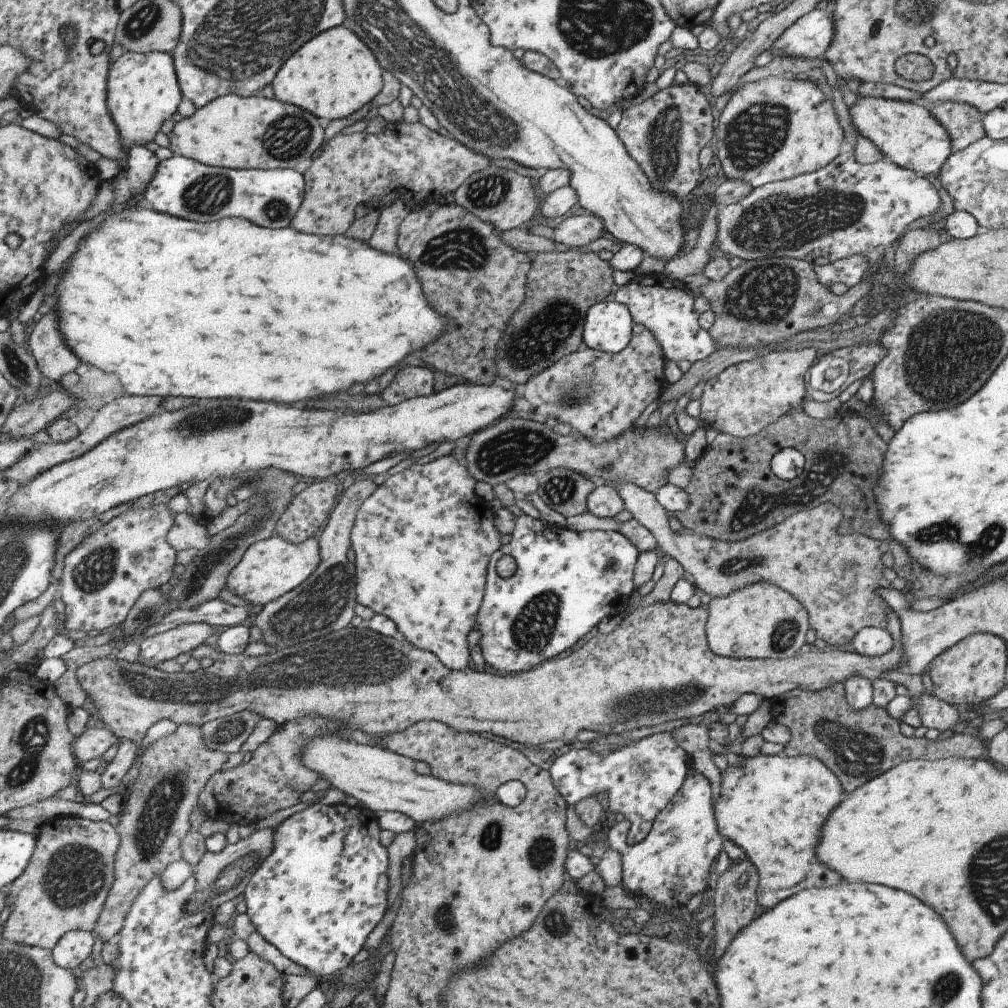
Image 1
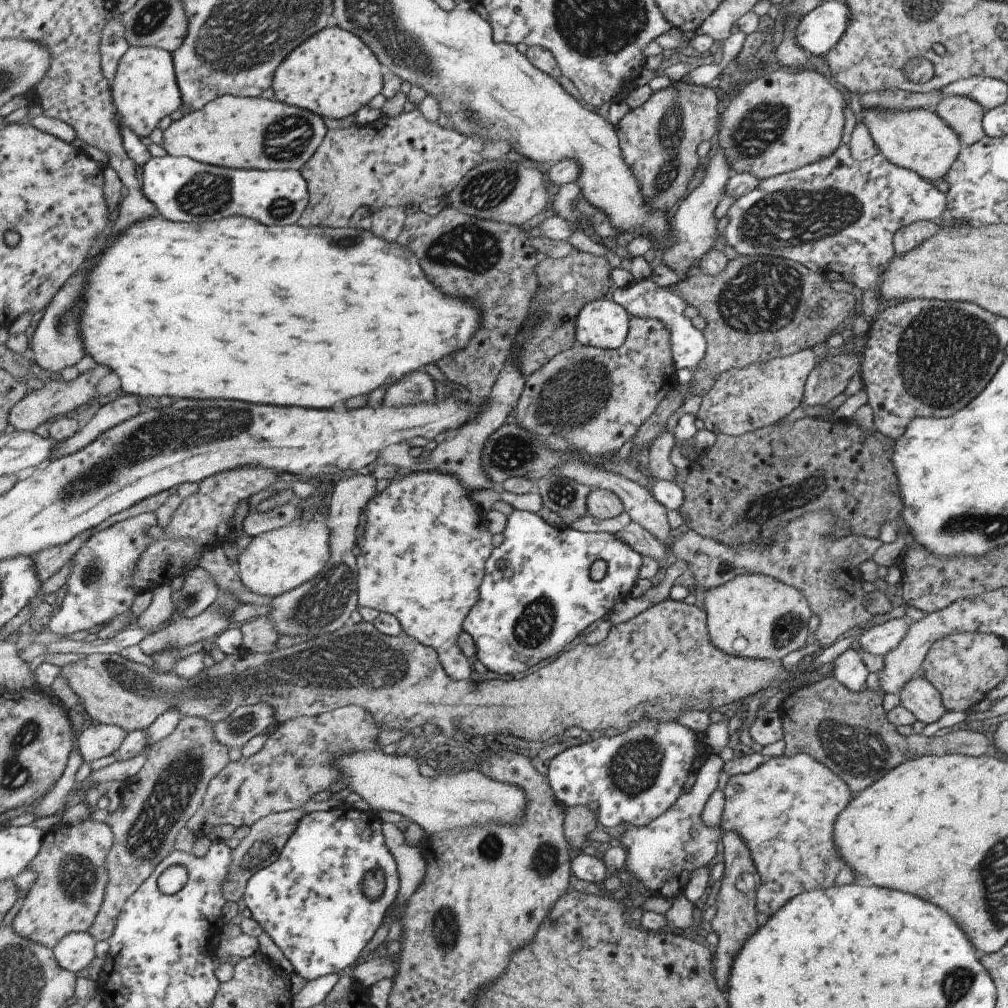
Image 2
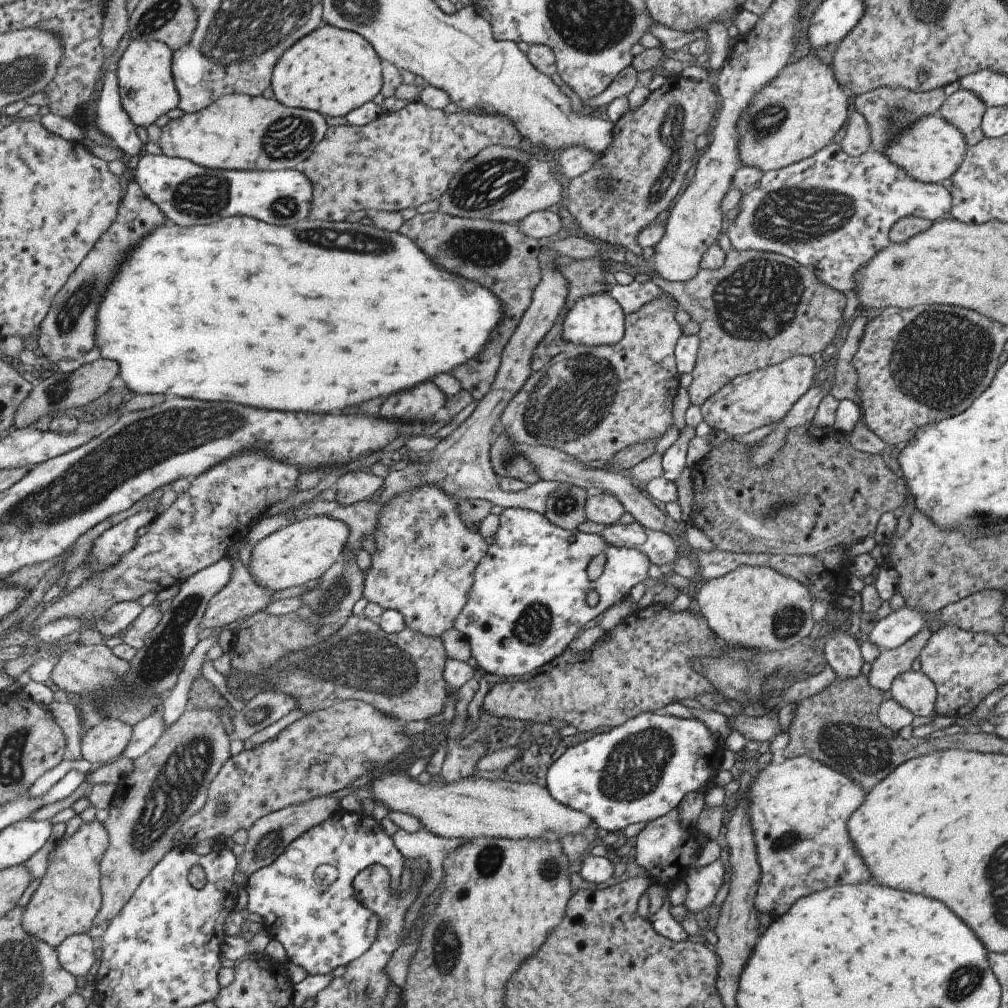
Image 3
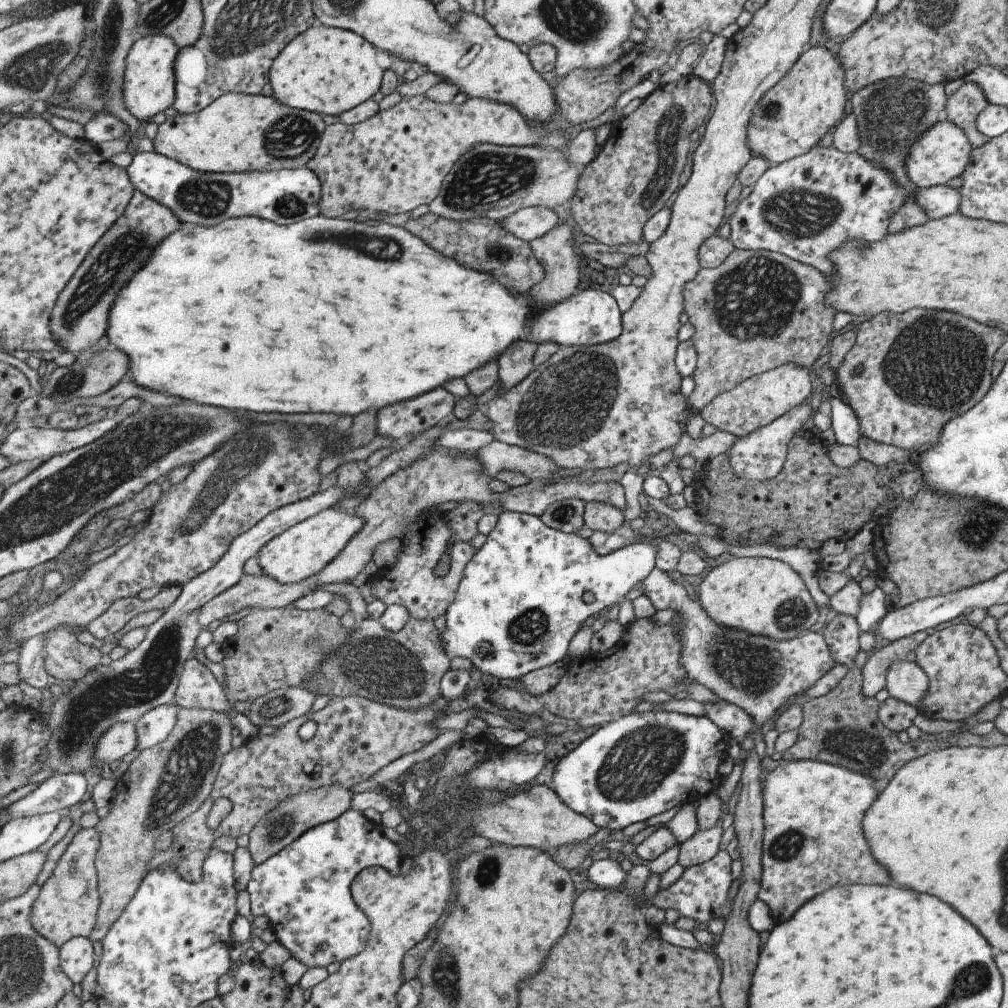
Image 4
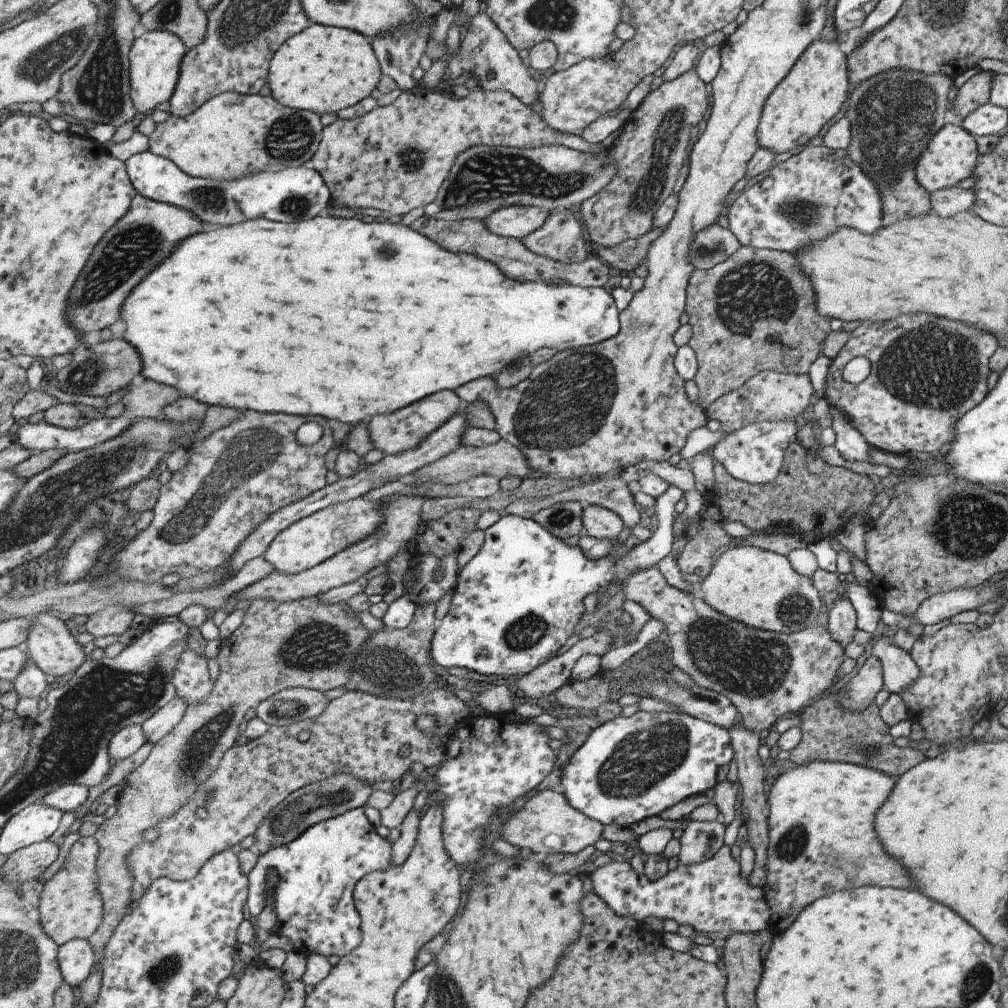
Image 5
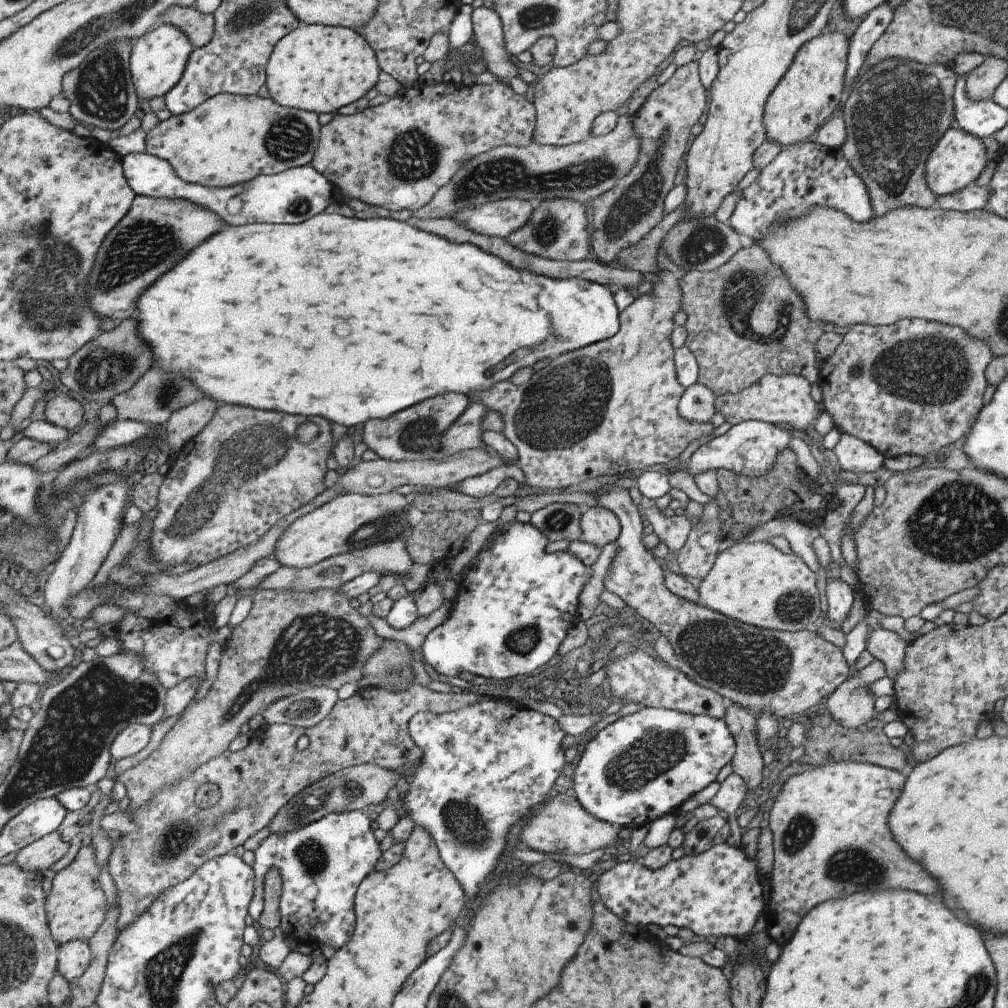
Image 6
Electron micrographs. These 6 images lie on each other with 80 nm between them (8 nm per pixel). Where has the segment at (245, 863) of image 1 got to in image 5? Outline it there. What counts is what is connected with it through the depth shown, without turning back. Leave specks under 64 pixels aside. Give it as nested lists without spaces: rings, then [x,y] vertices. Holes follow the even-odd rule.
[[[339,775],[331,779],[322,780],[296,790],[289,795],[279,806],[276,806],[260,824],[254,838],[256,842],[253,849],[258,856],[264,855],[272,848],[282,847],[296,838],[299,838],[308,828],[315,826],[318,822],[338,817],[347,811],[364,807],[367,799],[374,790],[366,783],[371,781],[360,781],[352,775]]]

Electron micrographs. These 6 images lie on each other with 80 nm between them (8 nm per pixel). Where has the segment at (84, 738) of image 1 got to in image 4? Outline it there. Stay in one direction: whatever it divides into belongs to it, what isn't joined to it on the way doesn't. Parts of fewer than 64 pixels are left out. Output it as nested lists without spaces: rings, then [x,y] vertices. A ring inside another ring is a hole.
[[[119,723],[112,726],[105,734],[98,738],[94,748],[94,758],[101,764],[111,764],[121,760],[125,754],[136,748],[139,743],[136,726],[127,723]]]

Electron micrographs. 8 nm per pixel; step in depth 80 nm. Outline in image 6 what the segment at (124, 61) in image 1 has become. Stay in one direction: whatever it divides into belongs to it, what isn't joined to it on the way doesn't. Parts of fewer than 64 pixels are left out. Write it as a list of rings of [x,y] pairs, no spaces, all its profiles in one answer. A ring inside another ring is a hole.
[[[159,23],[152,30],[135,40],[131,46],[130,67],[136,93],[141,100],[151,100],[157,96],[164,98],[180,83],[188,66],[189,57],[195,50],[188,34],[173,25]]]

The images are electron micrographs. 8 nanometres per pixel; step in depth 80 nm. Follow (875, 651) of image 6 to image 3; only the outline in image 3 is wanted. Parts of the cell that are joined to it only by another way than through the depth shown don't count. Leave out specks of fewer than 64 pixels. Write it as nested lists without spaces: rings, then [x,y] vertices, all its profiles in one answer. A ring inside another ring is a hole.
[[[905,671],[891,681],[892,700],[913,716],[933,718],[936,712],[935,685],[921,671]]]

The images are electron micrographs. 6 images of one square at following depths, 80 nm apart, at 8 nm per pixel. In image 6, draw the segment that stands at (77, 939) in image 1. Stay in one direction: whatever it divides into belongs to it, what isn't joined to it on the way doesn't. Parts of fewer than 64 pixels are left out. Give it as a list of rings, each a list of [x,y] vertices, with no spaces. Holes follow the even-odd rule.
[[[74,940],[60,945],[58,972],[69,982],[80,979],[92,963],[93,947],[82,940]]]

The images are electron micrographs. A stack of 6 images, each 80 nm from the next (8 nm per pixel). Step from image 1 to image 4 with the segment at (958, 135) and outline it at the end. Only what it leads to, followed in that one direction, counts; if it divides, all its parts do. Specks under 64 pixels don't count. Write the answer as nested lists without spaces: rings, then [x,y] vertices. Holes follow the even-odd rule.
[[[963,83],[945,101],[942,119],[957,125],[965,133],[971,149],[978,148],[988,139],[976,127],[976,117],[987,104],[981,89],[973,83]]]

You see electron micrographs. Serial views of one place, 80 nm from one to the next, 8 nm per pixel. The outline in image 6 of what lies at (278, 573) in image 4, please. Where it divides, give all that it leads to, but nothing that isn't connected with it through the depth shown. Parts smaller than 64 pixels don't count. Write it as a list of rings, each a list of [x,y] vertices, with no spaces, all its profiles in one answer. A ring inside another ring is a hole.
[[[392,491],[380,495],[359,493],[339,495],[299,517],[286,533],[281,535],[273,557],[286,567],[304,569],[332,556],[364,549],[387,539],[403,537],[408,540],[413,528],[407,520],[407,511],[412,503],[410,496],[402,496]]]

